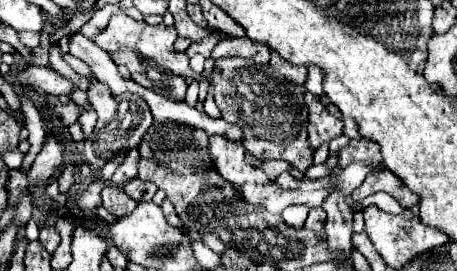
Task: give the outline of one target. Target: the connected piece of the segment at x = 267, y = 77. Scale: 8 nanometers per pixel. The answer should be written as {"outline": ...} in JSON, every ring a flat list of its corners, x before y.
{"outline":[[233,58,231,74,221,74,221,84,217,76,209,76,215,86,215,102,223,112,223,120,237,124,245,134,245,150,259,162,281,158,303,174,313,164,315,150,307,142,307,116,309,108,305,104,305,88,287,82,279,72,269,68,269,64,255,64,253,60]]}

